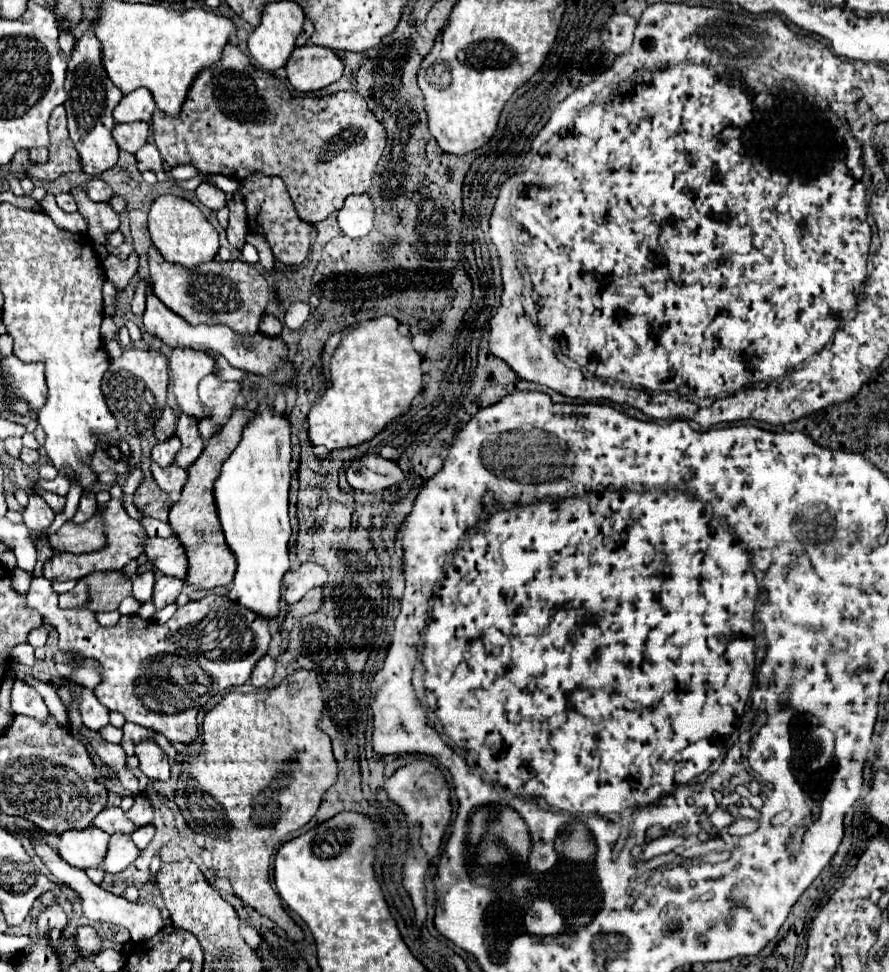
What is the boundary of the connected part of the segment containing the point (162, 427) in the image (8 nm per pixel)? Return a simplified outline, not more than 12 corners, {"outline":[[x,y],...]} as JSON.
{"outline":[[167,406],[155,422],[153,436],[167,440],[175,434],[175,414]]}

